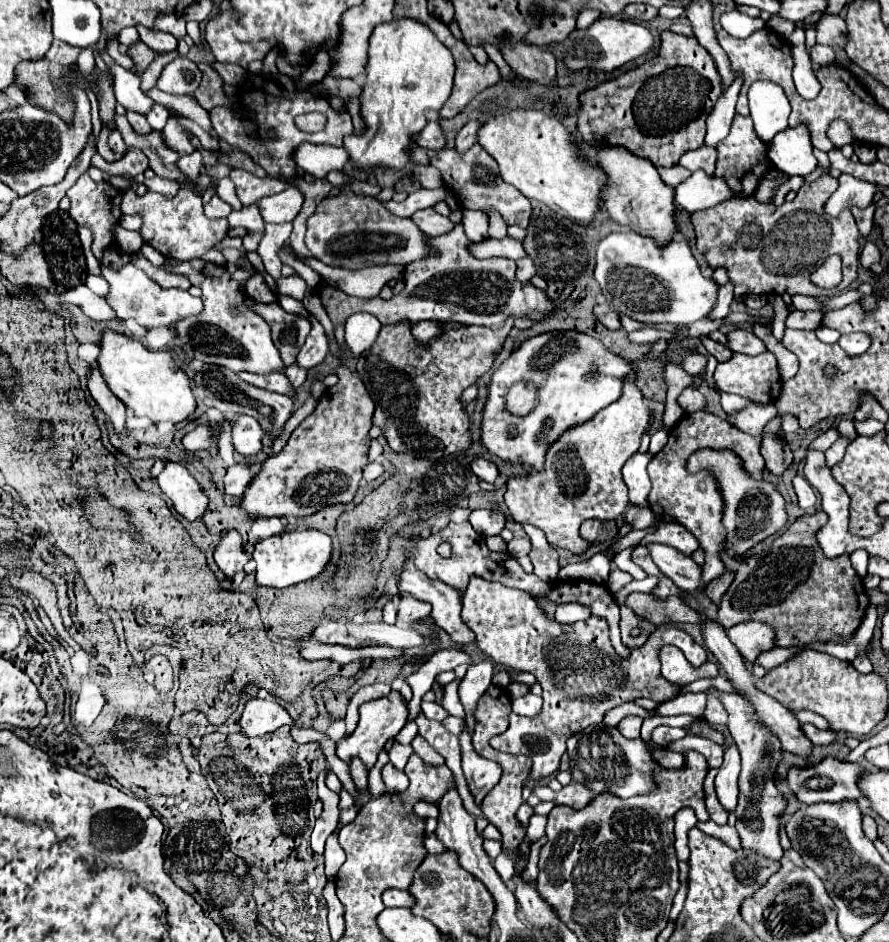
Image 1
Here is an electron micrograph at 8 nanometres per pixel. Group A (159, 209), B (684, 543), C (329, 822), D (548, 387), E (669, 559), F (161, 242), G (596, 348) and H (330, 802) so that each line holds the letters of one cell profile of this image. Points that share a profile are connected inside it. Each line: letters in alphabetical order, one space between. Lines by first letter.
A F
B
C H
D G
E

